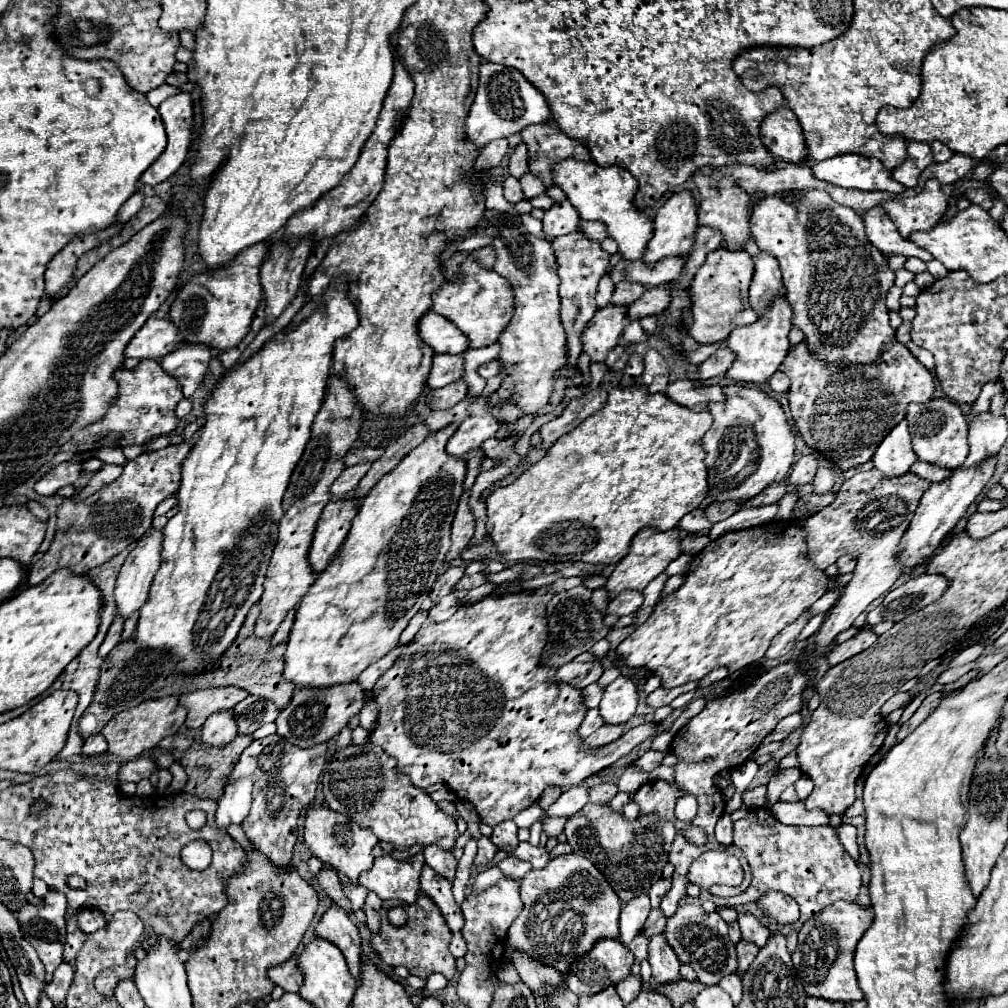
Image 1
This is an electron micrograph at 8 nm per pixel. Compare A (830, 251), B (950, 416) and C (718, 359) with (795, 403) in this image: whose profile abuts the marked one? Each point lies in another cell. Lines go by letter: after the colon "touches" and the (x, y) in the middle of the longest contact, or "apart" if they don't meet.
A: touches (844, 361)
B: touches (919, 403)
C: apart

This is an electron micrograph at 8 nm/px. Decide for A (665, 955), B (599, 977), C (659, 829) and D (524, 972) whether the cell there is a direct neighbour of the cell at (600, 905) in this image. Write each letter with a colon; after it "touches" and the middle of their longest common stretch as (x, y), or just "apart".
A: apart
B: touches (588, 951)
C: touches (601, 873)
D: touches (538, 960)

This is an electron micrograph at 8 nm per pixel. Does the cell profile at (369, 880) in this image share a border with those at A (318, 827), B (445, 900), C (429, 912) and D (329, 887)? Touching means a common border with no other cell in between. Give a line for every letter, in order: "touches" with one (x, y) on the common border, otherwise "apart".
A: touches (365, 870)
B: touches (420, 875)
C: touches (414, 901)
D: apart

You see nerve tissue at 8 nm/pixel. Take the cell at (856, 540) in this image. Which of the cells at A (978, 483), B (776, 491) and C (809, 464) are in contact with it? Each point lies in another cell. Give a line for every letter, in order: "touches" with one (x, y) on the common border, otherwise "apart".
A: touches (908, 527)
B: apart
C: apart

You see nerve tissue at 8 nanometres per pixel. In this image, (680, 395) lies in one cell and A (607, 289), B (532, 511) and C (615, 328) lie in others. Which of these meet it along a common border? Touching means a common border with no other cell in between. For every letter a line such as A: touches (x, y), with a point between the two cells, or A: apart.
A: apart
B: touches (682, 404)
C: apart

